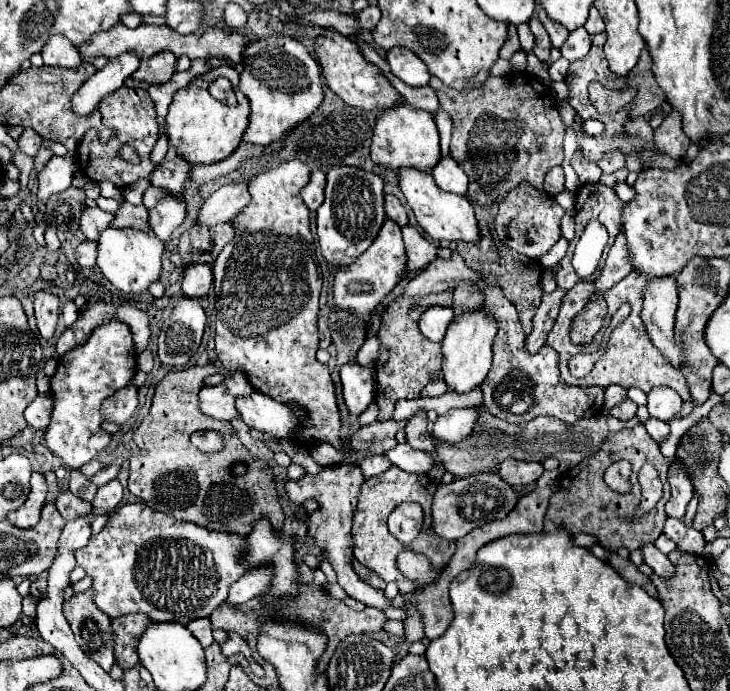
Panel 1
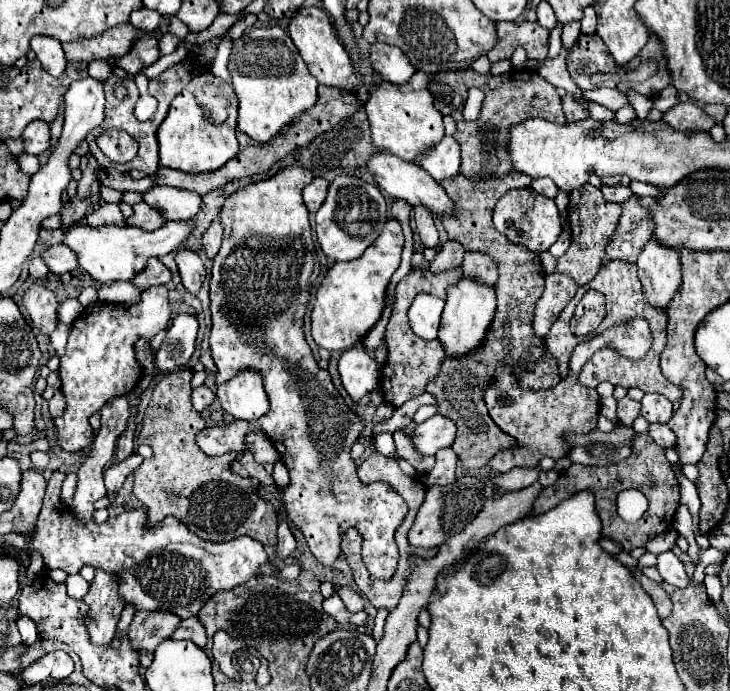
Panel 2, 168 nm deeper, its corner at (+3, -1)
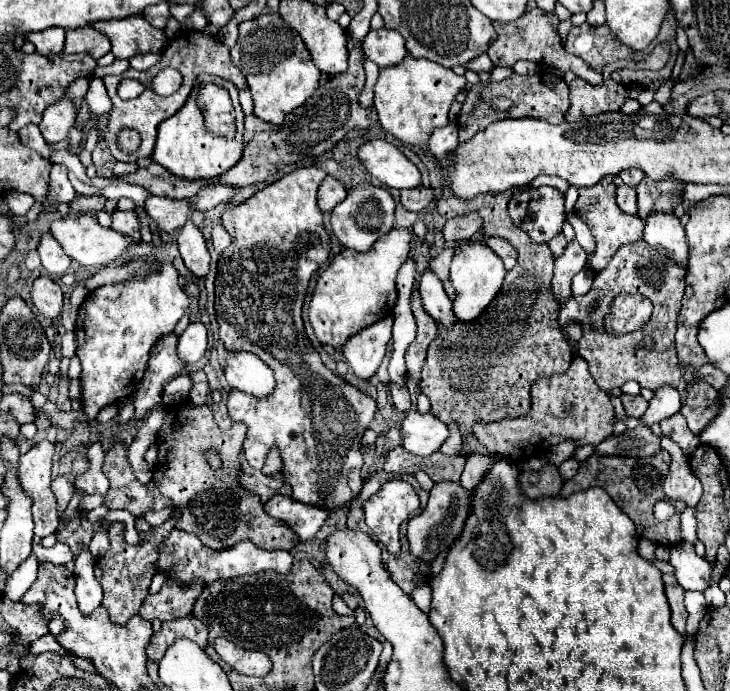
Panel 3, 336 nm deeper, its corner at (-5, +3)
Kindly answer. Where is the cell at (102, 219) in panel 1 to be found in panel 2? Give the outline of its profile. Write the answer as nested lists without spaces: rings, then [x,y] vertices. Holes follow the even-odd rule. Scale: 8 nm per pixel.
[[[102,204],[98,210],[92,212],[92,216],[86,218],[86,222],[88,222],[90,226],[106,226],[106,224],[126,226],[124,216],[122,216],[118,204]]]

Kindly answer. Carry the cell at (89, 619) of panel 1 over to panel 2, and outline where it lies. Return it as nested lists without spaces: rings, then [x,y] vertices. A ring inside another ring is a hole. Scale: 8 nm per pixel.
[[[96,570],[96,576],[84,602],[90,606],[88,632],[92,642],[98,646],[108,646],[116,634],[120,612],[124,608],[124,600],[120,600],[116,580],[112,580],[108,572]]]

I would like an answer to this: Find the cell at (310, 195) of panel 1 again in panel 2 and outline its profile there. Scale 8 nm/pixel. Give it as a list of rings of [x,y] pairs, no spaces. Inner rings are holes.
[[[314,178],[306,188],[304,188],[304,202],[308,210],[314,214],[326,200],[328,194],[328,182],[324,178]]]

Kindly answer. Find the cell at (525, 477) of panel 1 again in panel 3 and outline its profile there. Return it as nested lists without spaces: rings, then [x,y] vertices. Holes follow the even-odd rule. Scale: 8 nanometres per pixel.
[[[570,458],[570,460],[566,460],[564,464],[558,466],[558,472],[560,472],[560,476],[562,476],[564,480],[570,480],[570,478],[574,478],[576,472],[578,472],[578,462],[576,462],[574,458]]]

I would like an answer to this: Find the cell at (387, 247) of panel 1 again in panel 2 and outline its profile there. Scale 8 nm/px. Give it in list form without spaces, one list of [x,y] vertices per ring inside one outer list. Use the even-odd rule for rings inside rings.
[[[388,220],[382,234],[352,262],[336,262],[316,290],[316,302],[310,312],[310,334],[314,342],[326,350],[346,350],[362,342],[368,330],[380,320],[386,306],[386,286],[400,266],[402,226],[398,220]]]

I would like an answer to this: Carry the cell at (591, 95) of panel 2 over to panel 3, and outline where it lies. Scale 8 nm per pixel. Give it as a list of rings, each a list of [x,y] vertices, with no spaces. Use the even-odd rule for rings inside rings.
[[[540,8],[528,10],[524,12],[524,16],[520,16],[520,20],[514,22],[494,22],[496,28],[496,42],[490,44],[488,48],[488,56],[494,62],[494,66],[514,66],[516,60],[532,60],[532,62],[542,62],[554,68],[560,68],[562,72],[572,71],[578,78],[586,80],[588,84],[602,84],[602,74],[594,72],[592,68],[588,68],[588,64],[581,58],[568,54],[560,42],[558,36],[558,18],[556,14],[546,14]]]

